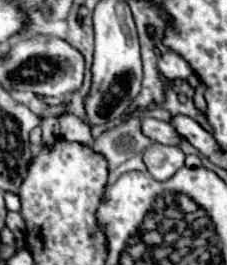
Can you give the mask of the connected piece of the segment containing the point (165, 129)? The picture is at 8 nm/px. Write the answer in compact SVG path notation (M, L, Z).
M144 118L142 120L142 132L160 144L170 144L170 146L180 146L180 142L184 140L184 136L180 136L176 132L176 128L172 128L170 122L162 122L156 118Z

